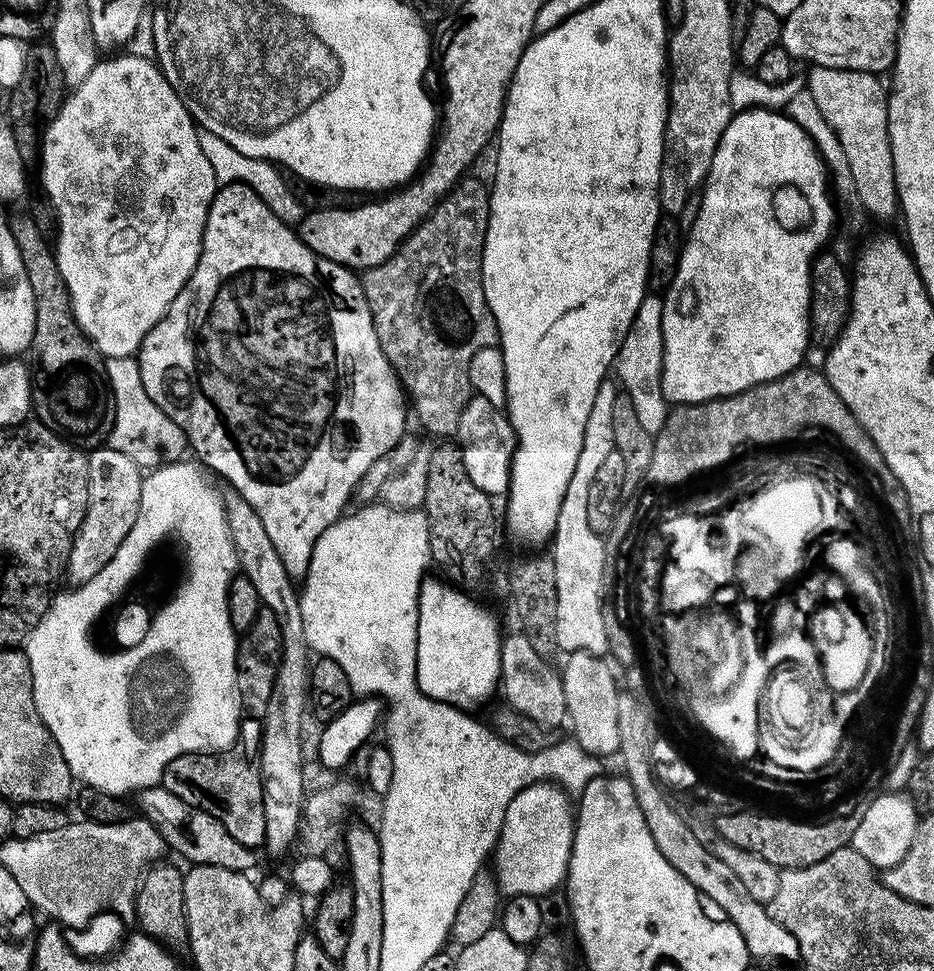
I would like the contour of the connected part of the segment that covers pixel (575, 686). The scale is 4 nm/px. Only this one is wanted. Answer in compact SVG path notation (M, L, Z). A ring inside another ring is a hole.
M589 652L567 653L562 679L566 694L567 719L572 720L572 732L575 743L582 746L592 756L605 758L619 753L618 738L618 698L620 692L616 688L616 676L612 673L613 665L604 656L595 656Z

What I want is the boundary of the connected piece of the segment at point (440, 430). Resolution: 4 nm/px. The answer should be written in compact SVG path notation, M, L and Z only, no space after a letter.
M461 179L460 183L436 205L435 210L401 242L393 256L386 258L386 262L382 262L382 266L367 269L362 276L366 302L370 306L370 314L374 322L374 330L378 334L378 342L382 346L382 354L386 354L390 366L395 370L396 376L400 380L400 387L404 389L407 399L410 401L411 411L413 408L420 415L421 426L436 436L444 436L440 438L455 437L458 430L458 418L462 414L466 402L471 400L474 395L470 382L470 358L474 358L474 354L478 354L478 350L497 347L500 339L496 319L486 302L486 294L482 286L482 258L484 257L488 219L490 218L490 192L485 181L483 184L480 180L468 179Z

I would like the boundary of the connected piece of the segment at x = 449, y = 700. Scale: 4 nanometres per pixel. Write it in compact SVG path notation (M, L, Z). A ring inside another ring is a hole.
M426 578L420 583L416 687L421 697L429 696L461 710L476 710L472 708L490 699L500 684L502 631L490 609L475 604L469 593L440 580Z

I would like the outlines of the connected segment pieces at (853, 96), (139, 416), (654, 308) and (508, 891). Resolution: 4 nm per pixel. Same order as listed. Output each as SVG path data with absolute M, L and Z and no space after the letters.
M809 67L806 89L814 96L818 109L842 144L850 166L860 207L876 220L892 220L898 216L894 154L890 150L888 129L888 92L879 75L850 69Z
M133 356L106 358L104 370L115 406L109 447L121 451L142 470L155 470L164 464L179 463L183 459L182 454L188 450L187 436L146 394L139 359Z
M646 294L638 306L638 314L634 314L634 322L630 322L630 330L626 330L626 338L622 338L622 346L616 355L614 376L619 387L634 402L634 411L638 414L640 425L656 437L662 430L670 411L668 399L662 394L662 366L664 365L664 343L662 342L662 310L664 297L660 294Z
M541 782L524 788L506 806L504 821L500 827L500 836L494 849L494 869L497 885L505 897L534 896L544 898L547 892L563 885L568 879L568 863L572 857L572 839L576 833L574 804L569 793L552 782Z

